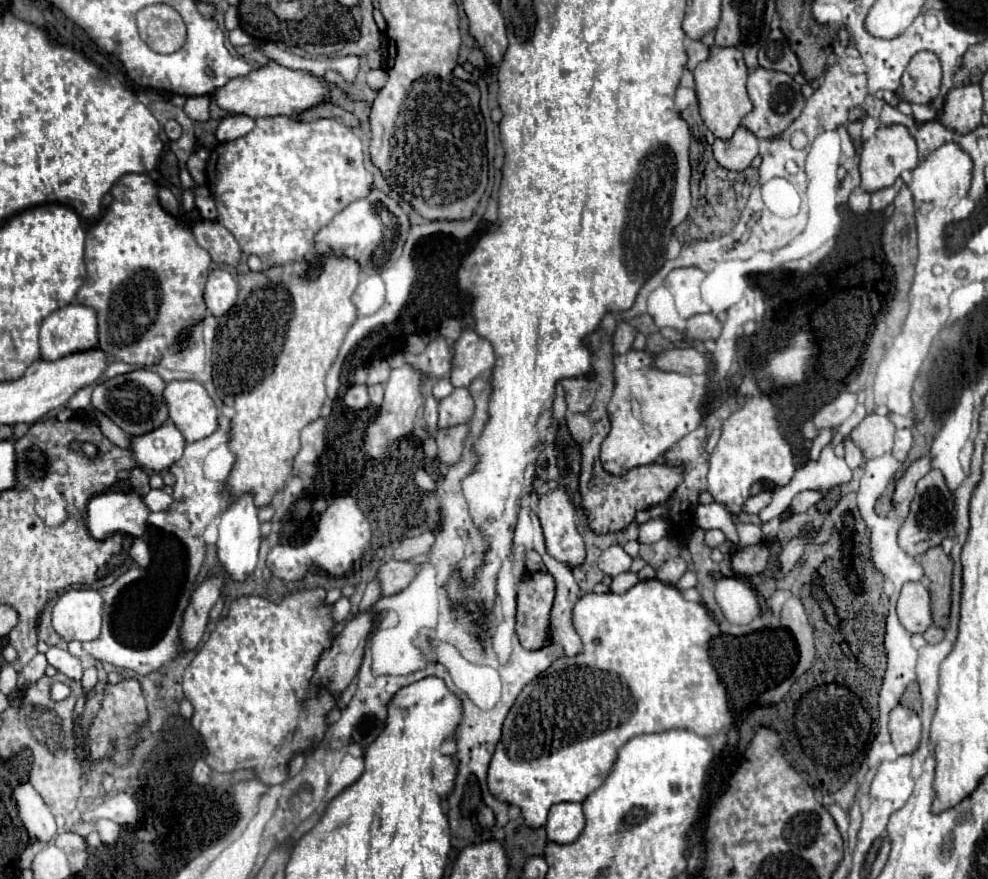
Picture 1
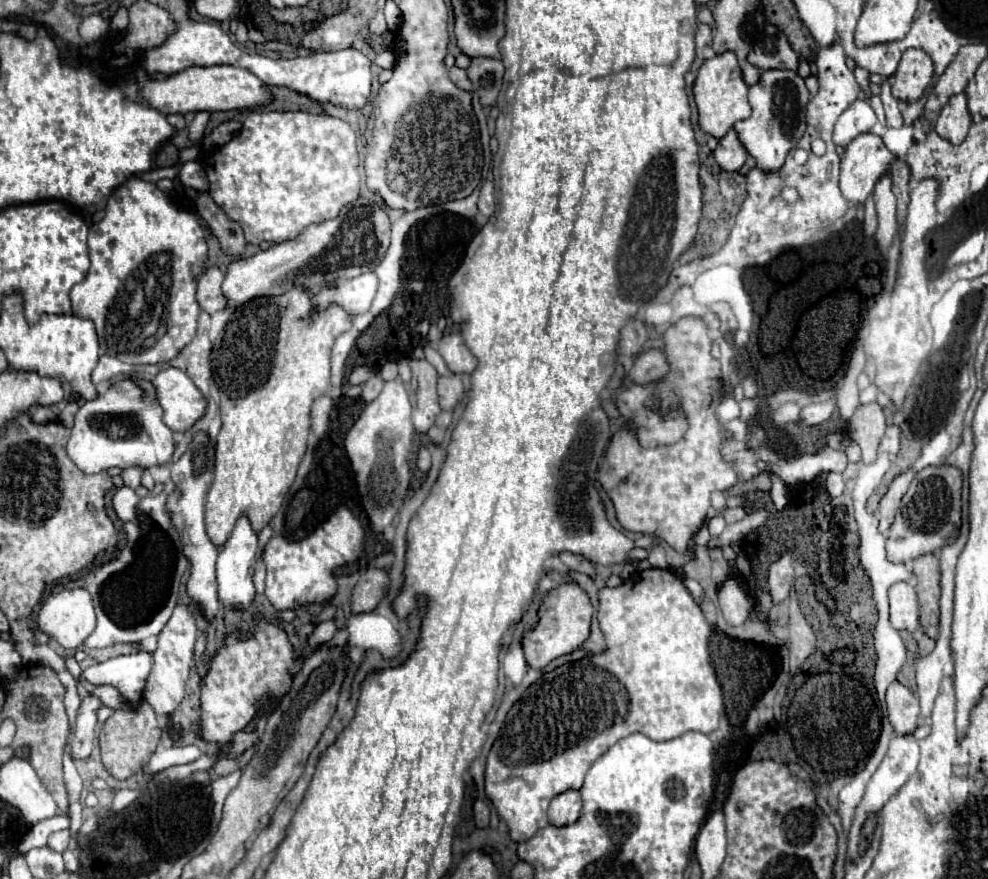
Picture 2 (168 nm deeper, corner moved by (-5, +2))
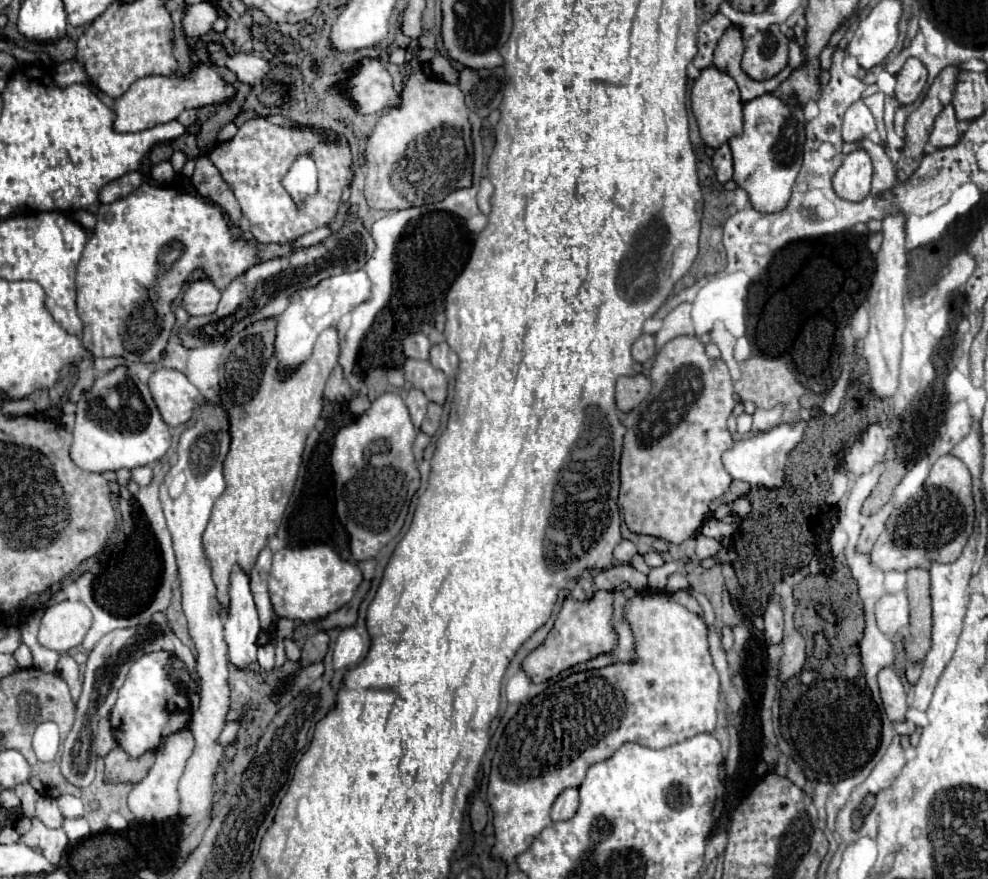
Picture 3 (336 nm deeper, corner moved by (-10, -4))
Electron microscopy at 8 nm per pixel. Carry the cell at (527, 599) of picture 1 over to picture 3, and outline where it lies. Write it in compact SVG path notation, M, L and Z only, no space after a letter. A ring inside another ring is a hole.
M596 591L596 597L588 601L566 599L546 641L522 661L522 669L532 679L532 683L542 683L578 663L590 661L602 653L610 653L616 647L616 641L618 637L614 633L612 621L612 593Z

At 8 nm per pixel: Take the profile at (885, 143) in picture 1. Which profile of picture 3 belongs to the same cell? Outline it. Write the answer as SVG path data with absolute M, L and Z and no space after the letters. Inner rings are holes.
M852 151L844 157L842 165L838 167L832 187L840 199L846 201L862 201L870 193L870 179L872 179L872 163L866 151Z

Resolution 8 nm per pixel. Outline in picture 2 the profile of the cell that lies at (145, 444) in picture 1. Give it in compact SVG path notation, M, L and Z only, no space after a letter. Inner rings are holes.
M123 379L123 381L111 383L105 393L101 393L95 401L87 401L77 411L73 433L67 443L67 453L81 471L99 473L99 471L111 469L111 467L127 469L127 467L155 467L155 465L169 463L175 453L175 447L177 445L175 445L173 431L165 425L163 411L157 405L157 401L153 397L145 397L145 393L141 393L141 389L137 389L137 385L133 381Z

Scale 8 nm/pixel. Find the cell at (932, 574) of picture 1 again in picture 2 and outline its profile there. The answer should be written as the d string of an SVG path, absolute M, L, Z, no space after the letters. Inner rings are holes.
M935 553L921 555L913 561L913 573L917 577L917 595L921 605L921 627L929 637L939 633L939 597L941 597L941 571L939 557Z

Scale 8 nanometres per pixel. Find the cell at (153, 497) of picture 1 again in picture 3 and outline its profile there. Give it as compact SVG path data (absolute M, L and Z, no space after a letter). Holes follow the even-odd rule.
M144 465L144 467L134 467L134 469L130 469L130 473L132 473L132 479L134 479L138 485L146 485L146 483L152 481L152 469L150 469L148 465Z

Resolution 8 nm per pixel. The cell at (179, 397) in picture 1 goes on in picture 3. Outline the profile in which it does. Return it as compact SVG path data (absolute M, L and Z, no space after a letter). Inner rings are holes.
M164 367L156 369L148 379L148 387L164 423L176 427L192 417L200 391L184 373Z

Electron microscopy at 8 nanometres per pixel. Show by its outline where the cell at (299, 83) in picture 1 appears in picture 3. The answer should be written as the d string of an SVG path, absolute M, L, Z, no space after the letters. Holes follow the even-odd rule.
M189 51L189 58L196 66L186 77L178 79L178 77L150 75L132 83L130 89L124 95L120 95L114 103L114 115L116 115L114 131L118 133L144 131L144 129L176 119L184 109L196 109L196 107L212 105L212 103L218 105L232 99L232 95L236 93L232 85L228 85L212 67L201 63L193 51Z

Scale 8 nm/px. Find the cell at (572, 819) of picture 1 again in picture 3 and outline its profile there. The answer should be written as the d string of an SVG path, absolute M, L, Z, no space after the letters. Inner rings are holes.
M576 787L564 789L552 805L552 819L566 821L576 813L576 809L578 809L578 789Z

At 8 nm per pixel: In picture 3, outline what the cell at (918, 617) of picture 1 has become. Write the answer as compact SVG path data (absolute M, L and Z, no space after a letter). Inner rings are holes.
M894 593L894 595L886 595L882 599L878 599L876 607L874 607L874 615L876 615L876 623L878 629L882 633L894 635L902 629L908 627L908 599L906 593Z

